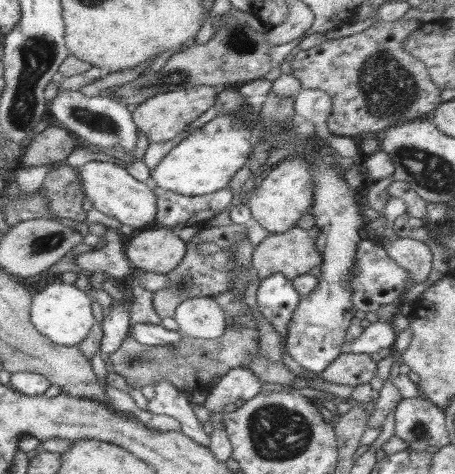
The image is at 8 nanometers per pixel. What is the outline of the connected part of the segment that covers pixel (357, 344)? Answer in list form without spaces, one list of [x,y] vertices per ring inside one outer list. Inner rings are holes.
[[[375,322],[367,326],[359,336],[344,344],[344,352],[351,354],[373,354],[382,348],[394,346],[396,335],[392,324]]]

